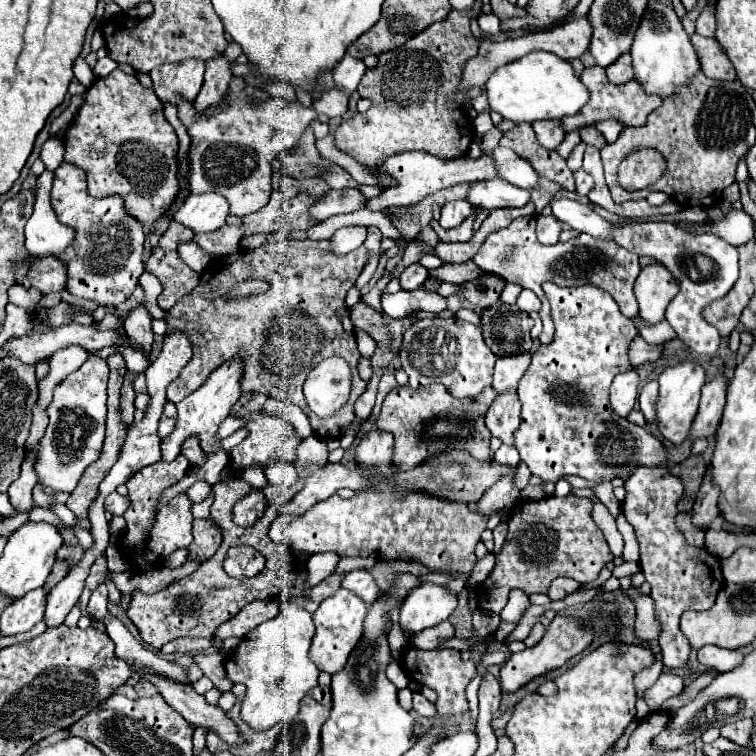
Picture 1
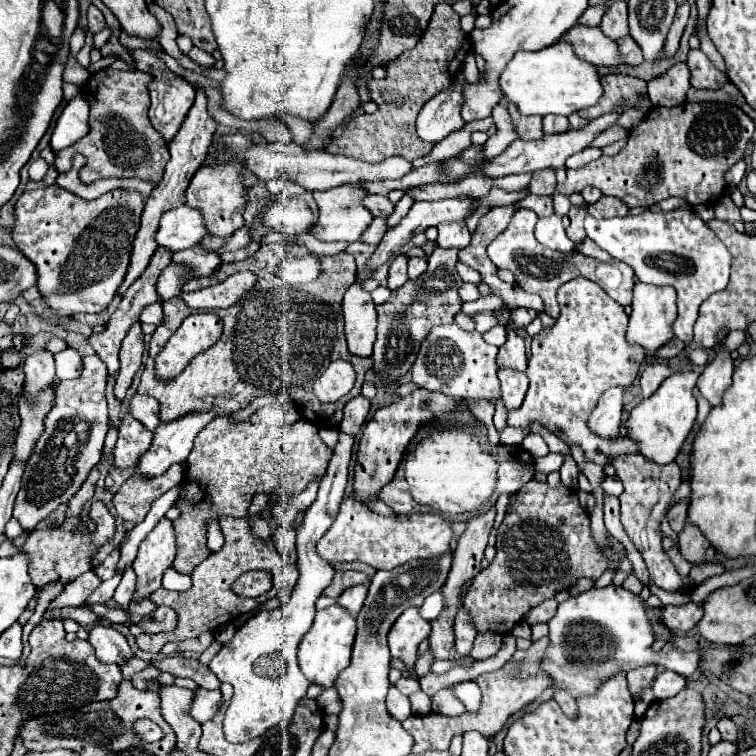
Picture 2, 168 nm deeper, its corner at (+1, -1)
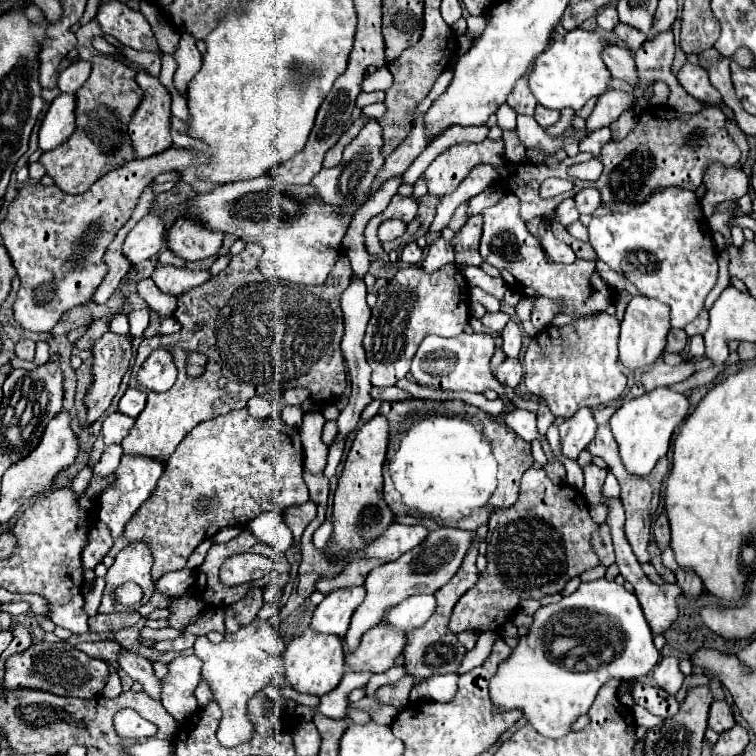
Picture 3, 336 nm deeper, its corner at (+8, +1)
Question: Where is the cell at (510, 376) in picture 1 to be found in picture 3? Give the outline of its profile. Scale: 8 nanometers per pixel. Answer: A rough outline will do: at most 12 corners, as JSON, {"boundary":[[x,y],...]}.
{"boundary":[[516,322],[502,330],[502,350],[508,358],[518,358],[522,331]]}

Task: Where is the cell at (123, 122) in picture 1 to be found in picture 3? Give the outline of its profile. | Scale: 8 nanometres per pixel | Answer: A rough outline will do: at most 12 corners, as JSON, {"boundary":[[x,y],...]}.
{"boundary":[[94,56],[76,130],[40,164],[82,194],[124,160],[142,90],[136,70]]}

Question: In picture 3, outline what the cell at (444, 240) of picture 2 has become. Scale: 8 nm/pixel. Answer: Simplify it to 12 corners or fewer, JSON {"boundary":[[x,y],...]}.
{"boundary":[[438,236],[428,246],[422,268],[434,272],[454,262],[454,248]]}

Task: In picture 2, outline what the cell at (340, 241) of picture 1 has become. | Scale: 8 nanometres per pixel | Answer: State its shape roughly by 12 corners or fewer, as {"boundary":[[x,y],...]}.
{"boundary":[[373,218],[373,224],[363,232],[361,242],[377,246],[385,230],[385,218]]}

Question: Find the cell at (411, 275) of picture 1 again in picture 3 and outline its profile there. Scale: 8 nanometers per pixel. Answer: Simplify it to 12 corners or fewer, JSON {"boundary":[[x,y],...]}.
{"boundary":[[408,242],[400,260],[408,266],[422,260],[422,248]]}

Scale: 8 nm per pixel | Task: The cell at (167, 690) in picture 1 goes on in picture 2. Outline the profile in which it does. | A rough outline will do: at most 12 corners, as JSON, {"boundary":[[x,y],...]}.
{"boundary":[[91,626],[89,642],[105,664],[133,658],[125,636],[111,626]]}

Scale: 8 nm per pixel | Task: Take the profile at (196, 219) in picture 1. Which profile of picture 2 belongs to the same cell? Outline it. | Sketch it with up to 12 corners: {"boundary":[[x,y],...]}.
{"boundary":[[179,206],[161,216],[155,242],[169,252],[205,234],[201,212]]}

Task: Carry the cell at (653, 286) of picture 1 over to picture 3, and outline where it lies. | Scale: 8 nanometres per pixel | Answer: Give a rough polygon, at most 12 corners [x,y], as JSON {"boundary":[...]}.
{"boundary":[[634,296],[618,352],[628,368],[662,356],[670,332],[668,304]]}

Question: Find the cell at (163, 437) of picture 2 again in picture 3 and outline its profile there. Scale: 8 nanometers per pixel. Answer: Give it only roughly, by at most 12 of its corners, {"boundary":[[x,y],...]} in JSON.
{"boundary":[[124,454],[96,516],[112,538],[154,492],[166,462]]}

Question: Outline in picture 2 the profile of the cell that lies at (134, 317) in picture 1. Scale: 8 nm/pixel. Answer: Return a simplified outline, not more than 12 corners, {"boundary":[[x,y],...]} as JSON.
{"boundary":[[141,324],[129,328],[119,350],[115,398],[123,400],[141,368]]}

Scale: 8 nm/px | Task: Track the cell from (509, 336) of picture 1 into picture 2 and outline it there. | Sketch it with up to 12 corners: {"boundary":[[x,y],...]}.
{"boundary":[[517,308],[511,312],[507,328],[525,328],[533,318],[531,310]]}

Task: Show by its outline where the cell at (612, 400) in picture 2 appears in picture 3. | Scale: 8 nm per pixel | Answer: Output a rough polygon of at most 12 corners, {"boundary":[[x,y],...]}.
{"boundary":[[580,408],[560,424],[564,456],[576,460],[594,440],[592,408]]}

